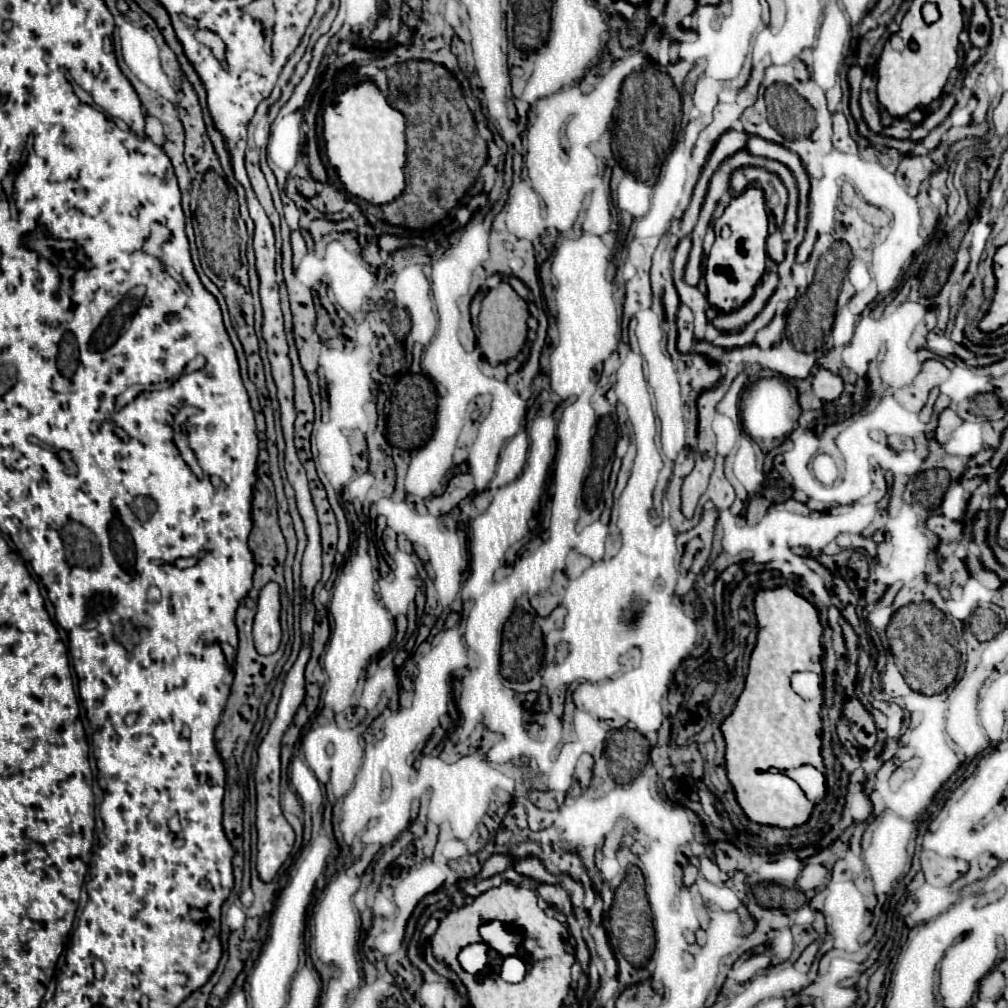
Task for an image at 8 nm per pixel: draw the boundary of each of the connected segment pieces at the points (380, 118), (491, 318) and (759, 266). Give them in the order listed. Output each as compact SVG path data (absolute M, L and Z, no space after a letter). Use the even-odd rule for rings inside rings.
M361 82L357 86L347 88L337 96L333 108L325 110L325 142L327 142L327 158L329 164L337 170L339 180L345 184L345 190L351 196L363 198L375 206L387 204L401 196L405 190L405 118L401 112L391 108L379 88L373 82Z
M501 282L487 294L487 298L481 304L481 314L479 314L481 336L477 342L491 366L505 364L521 352L521 348L527 342L527 318L529 318L527 302L507 282Z
M747 188L741 196L735 196L735 200L729 202L725 214L715 222L715 242L707 256L705 272L707 300L715 310L723 314L733 312L753 296L753 290L765 272L767 260L765 240L767 240L765 198L759 188ZM725 268L731 270L731 278L725 276Z

